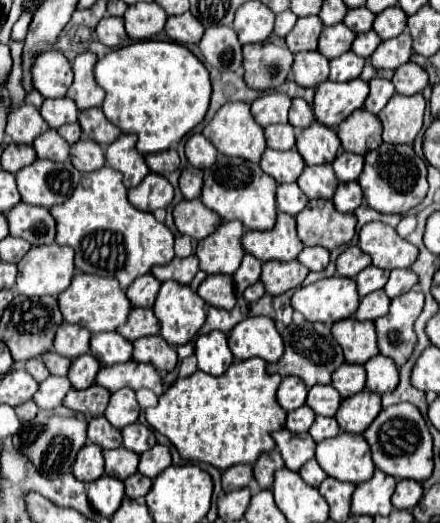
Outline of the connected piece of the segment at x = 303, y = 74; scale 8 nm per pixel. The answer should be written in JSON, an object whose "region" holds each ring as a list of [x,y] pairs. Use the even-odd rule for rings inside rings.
{"region":[[[298,52],[294,54],[292,64],[294,80],[298,86],[314,88],[320,82],[328,80],[328,60],[320,52]]]}

